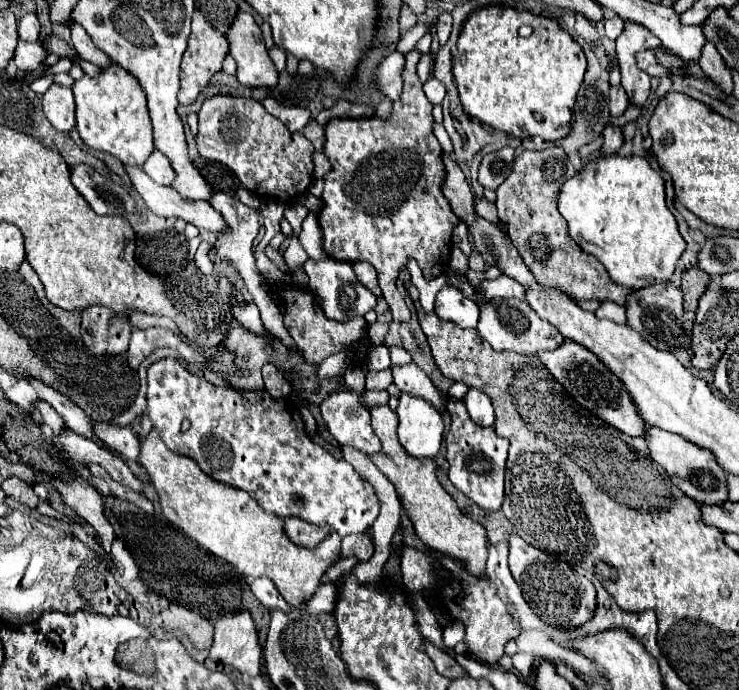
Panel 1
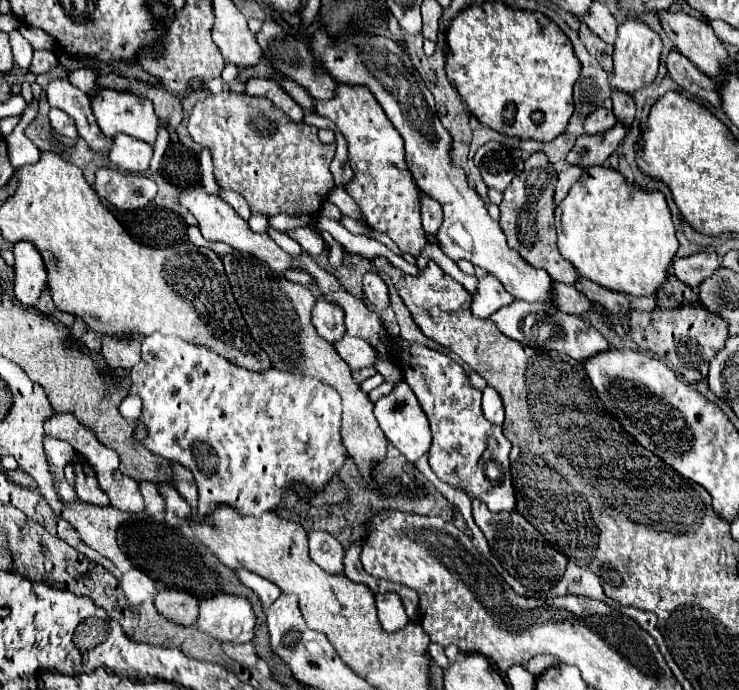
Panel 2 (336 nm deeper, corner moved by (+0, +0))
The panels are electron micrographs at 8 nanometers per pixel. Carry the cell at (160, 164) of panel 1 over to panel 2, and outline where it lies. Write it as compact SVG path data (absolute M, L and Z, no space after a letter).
M115 136L113 148L109 152L109 160L115 166L137 174L149 174L151 158L153 158L153 146L135 140L131 136Z

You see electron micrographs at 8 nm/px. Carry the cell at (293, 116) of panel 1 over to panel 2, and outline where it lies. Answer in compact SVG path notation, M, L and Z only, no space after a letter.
M251 78L247 82L247 90L245 90L249 96L263 96L263 98L269 98L275 108L283 110L291 120L295 122L301 122L303 120L303 108L281 88L279 82L273 82L273 80L265 80L265 78Z

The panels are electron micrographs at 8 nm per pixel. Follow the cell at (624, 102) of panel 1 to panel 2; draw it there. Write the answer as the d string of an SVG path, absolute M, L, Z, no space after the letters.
M597 108L593 114L587 116L587 120L585 120L585 132L587 134L601 134L601 132L613 128L615 122L617 122L617 118L613 116L613 110Z

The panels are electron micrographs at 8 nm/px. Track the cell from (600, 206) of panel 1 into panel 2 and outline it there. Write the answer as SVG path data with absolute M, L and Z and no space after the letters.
M611 166L585 168L585 176L571 186L567 198L555 210L557 246L561 254L575 264L583 278L601 284L603 288L617 290L631 296L649 296L665 282L669 264L677 254L679 242L675 238L675 228L671 212L667 208L665 196L659 190L647 190L637 184L625 182L625 178Z

